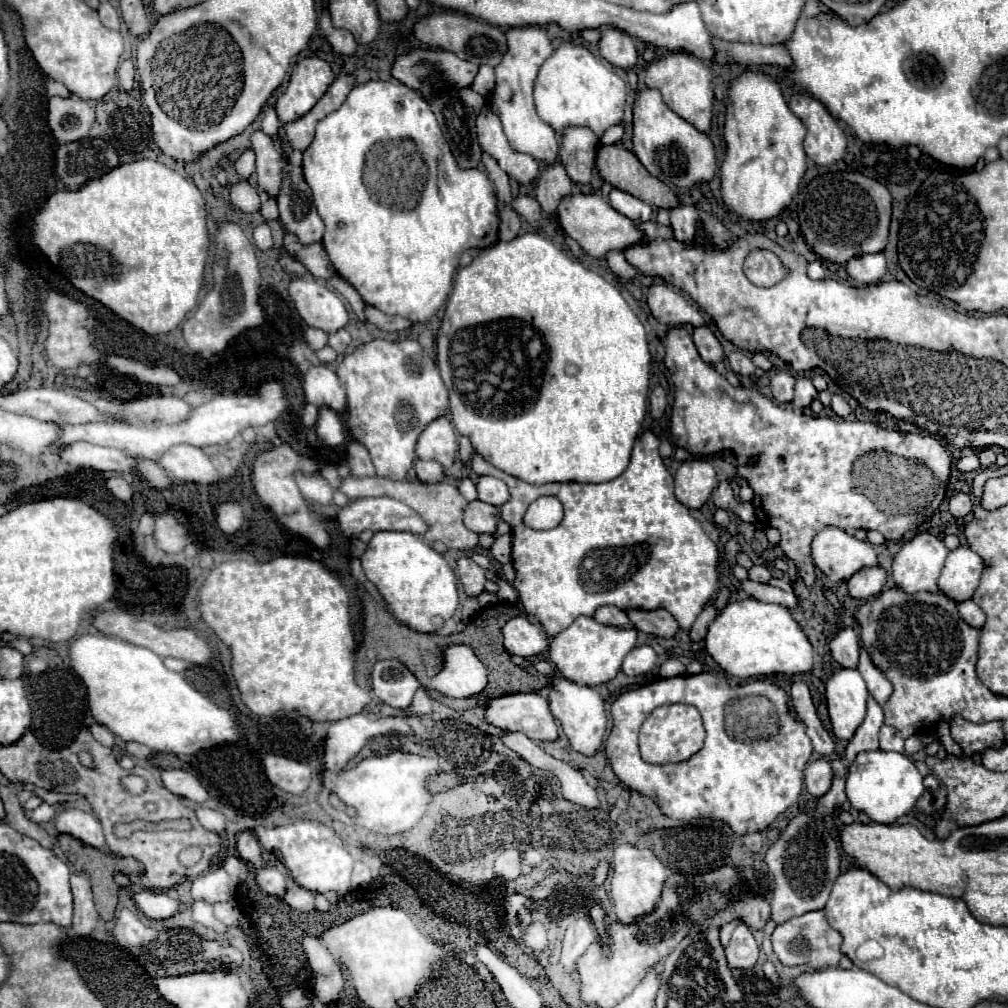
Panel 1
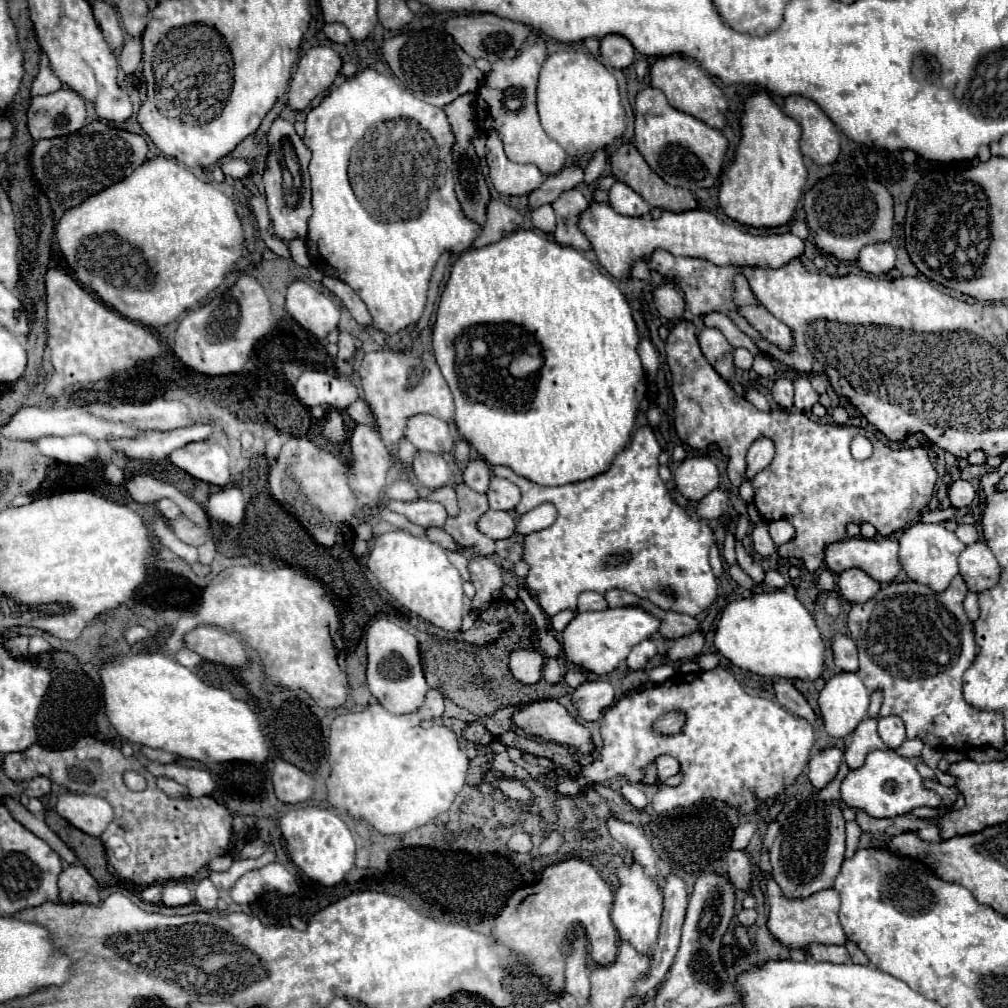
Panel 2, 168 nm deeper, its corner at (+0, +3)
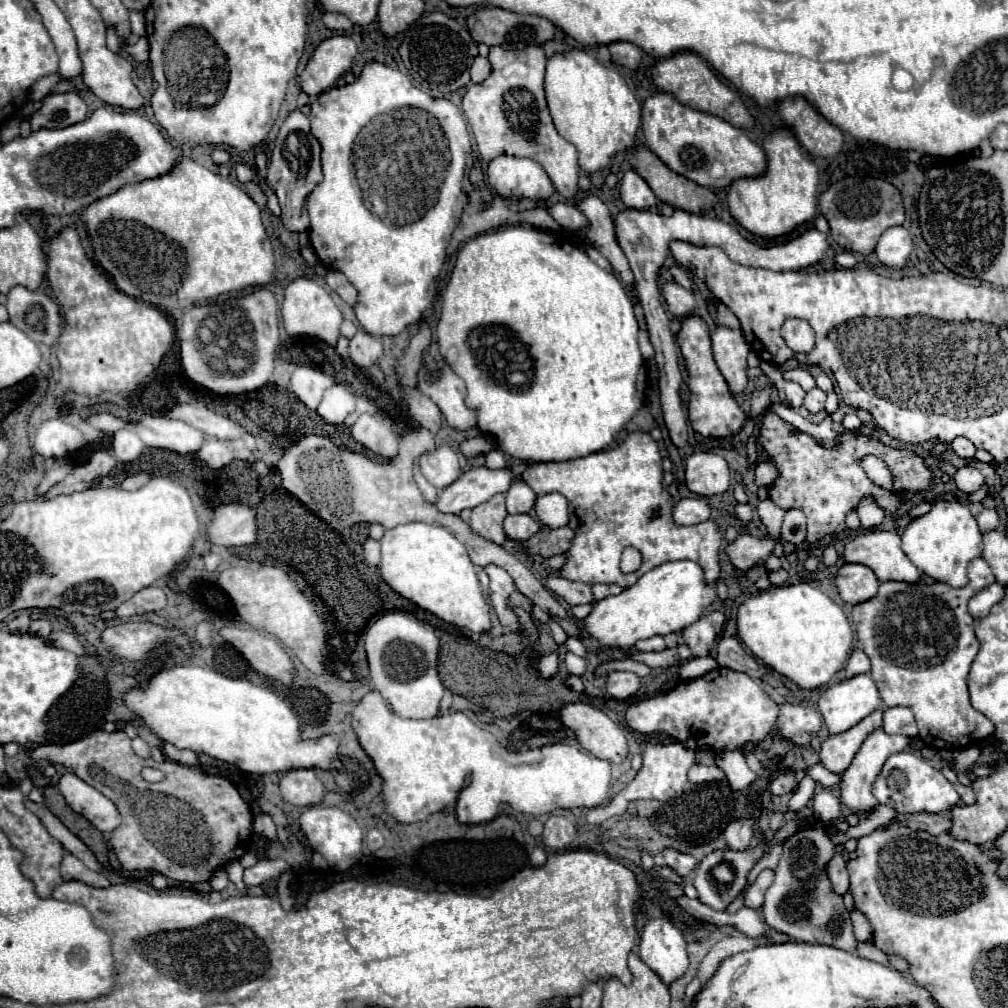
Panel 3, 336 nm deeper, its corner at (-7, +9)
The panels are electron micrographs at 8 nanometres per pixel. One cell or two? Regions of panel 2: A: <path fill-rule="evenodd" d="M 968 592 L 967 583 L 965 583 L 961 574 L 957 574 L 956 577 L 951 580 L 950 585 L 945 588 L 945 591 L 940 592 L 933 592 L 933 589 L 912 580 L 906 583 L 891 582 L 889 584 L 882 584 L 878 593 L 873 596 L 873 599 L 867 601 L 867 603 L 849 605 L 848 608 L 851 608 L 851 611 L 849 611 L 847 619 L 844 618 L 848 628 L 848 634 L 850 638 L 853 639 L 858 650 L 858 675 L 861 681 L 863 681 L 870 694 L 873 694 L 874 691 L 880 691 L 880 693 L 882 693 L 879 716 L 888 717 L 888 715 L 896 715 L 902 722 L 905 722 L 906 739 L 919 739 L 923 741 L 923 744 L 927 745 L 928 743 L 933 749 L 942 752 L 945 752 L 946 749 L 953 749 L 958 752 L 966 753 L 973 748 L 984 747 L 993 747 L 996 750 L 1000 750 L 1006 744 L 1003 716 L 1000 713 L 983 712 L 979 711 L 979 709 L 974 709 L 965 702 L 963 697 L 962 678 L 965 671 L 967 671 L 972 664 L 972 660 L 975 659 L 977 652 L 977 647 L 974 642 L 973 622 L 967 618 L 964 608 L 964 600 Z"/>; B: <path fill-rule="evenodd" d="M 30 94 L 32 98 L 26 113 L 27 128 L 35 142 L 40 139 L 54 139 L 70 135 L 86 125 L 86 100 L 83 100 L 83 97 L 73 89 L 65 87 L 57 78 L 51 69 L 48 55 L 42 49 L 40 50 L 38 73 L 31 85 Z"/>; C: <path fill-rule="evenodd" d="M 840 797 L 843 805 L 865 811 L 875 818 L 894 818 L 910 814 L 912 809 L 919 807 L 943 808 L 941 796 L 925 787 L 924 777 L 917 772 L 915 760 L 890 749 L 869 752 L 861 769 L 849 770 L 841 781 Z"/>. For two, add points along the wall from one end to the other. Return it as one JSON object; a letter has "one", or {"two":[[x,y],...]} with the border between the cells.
{"A":"one","B":{"two":[[64,87],[47,94],[32,97]]},"C":"one"}

